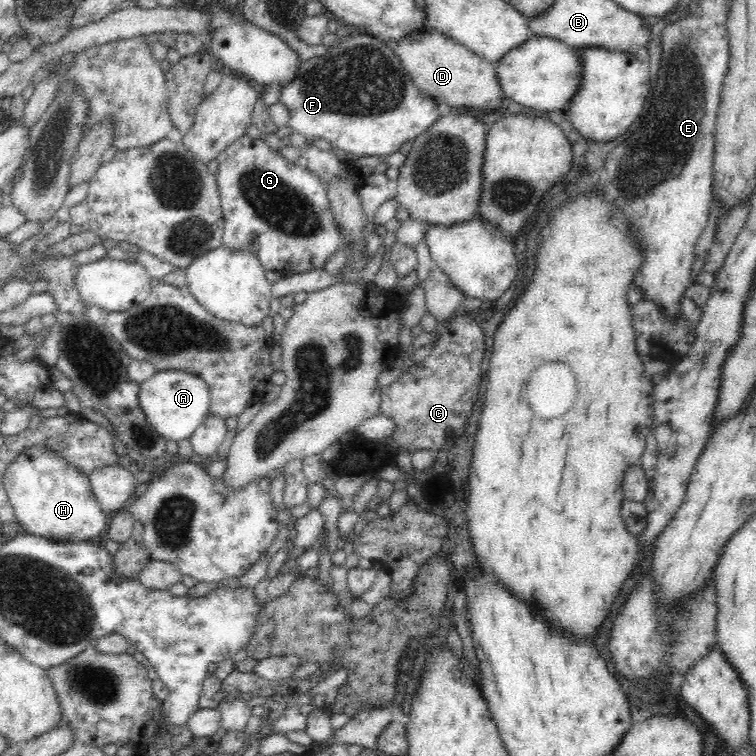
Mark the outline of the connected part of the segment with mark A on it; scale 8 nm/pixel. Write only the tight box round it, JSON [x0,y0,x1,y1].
[139,370,210,442]

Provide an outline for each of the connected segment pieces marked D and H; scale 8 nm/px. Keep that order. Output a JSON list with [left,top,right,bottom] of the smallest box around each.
[[392,30,503,110],[2,445,106,541]]

